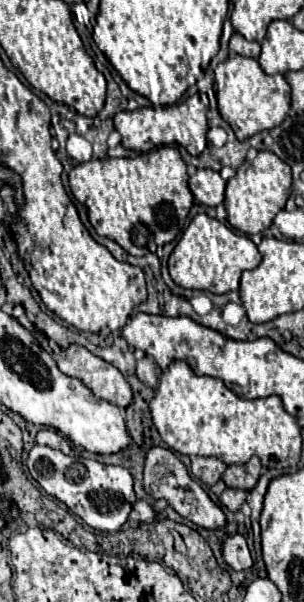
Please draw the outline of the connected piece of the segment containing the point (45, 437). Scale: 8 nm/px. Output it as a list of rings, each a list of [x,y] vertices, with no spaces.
[[[52,428],[40,430],[38,436],[36,436],[36,442],[44,444],[44,446],[50,446],[50,448],[56,448],[56,450],[62,450],[64,454],[72,454],[72,448],[68,446],[68,440],[60,432],[56,432]]]

